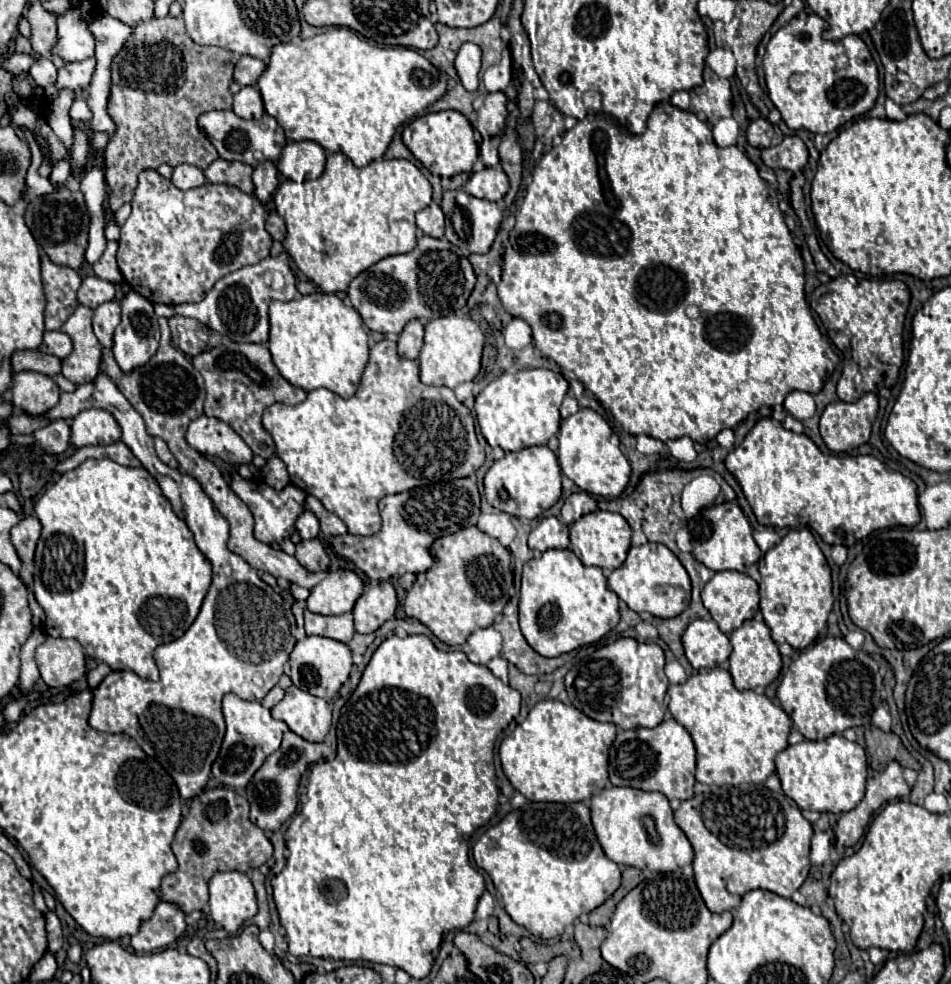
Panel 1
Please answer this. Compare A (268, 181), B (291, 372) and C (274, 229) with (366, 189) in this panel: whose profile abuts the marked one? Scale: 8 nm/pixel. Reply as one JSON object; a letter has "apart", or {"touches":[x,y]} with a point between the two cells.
{"A":{"touches":[274,192]},"B":{"touches":[328,292]},"C":{"touches":[284,223]}}

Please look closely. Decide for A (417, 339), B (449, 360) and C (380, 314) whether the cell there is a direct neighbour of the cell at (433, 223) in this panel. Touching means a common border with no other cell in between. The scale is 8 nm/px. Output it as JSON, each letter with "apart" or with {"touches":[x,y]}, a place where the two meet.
{"A":"apart","B":"apart","C":{"touches":[432,236]}}

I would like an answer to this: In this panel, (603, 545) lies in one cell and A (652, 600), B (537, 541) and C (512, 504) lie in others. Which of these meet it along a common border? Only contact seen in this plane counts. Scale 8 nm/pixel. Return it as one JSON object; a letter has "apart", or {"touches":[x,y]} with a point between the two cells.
{"A":{"touches":[622,564]},"B":{"touches":[568,535]},"C":"apart"}

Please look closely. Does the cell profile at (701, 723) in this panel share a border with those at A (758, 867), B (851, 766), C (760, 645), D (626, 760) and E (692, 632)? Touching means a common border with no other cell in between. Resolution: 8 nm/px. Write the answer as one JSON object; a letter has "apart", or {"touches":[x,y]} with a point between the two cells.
{"A":{"touches":[734,786]},"B":{"touches":[777,754]},"C":{"touches":[737,688]},"D":{"touches":[693,744]},"E":{"touches":[709,668]}}

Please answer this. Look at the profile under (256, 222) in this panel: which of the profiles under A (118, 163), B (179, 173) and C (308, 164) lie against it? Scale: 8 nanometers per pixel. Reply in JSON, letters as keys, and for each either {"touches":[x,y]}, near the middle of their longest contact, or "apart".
{"A":{"touches":[137,180]},"B":{"touches":[184,189]},"C":"apart"}

